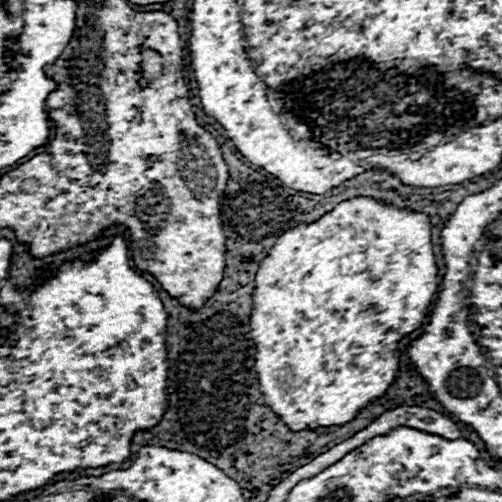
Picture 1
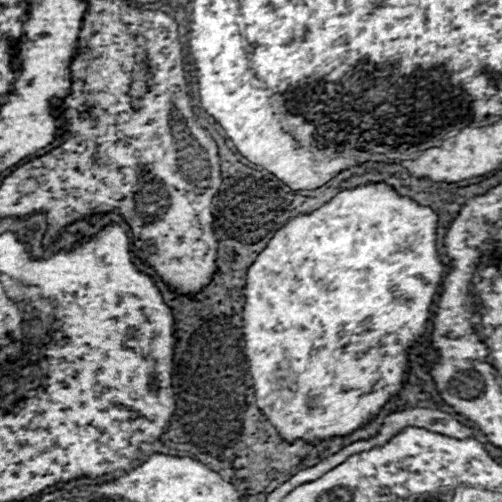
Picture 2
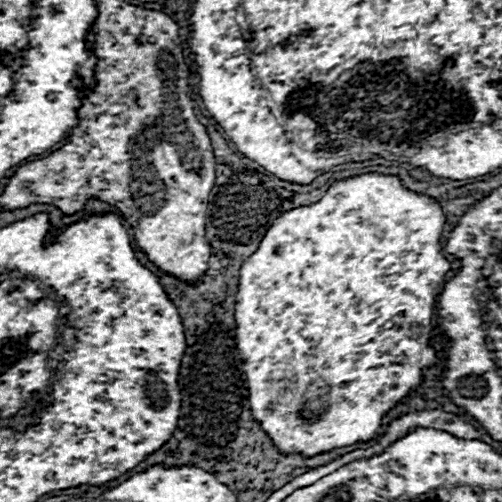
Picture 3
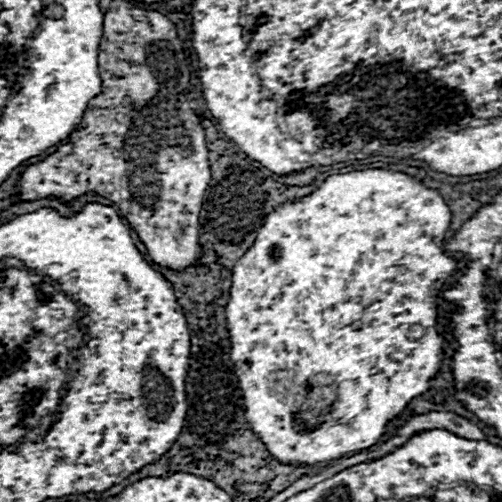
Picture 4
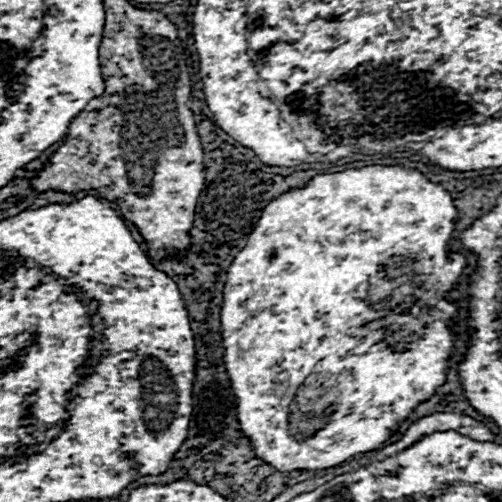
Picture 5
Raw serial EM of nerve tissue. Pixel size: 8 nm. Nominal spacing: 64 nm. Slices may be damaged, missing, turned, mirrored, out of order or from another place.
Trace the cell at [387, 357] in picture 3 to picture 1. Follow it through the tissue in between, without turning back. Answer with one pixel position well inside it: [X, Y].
[332, 301]

